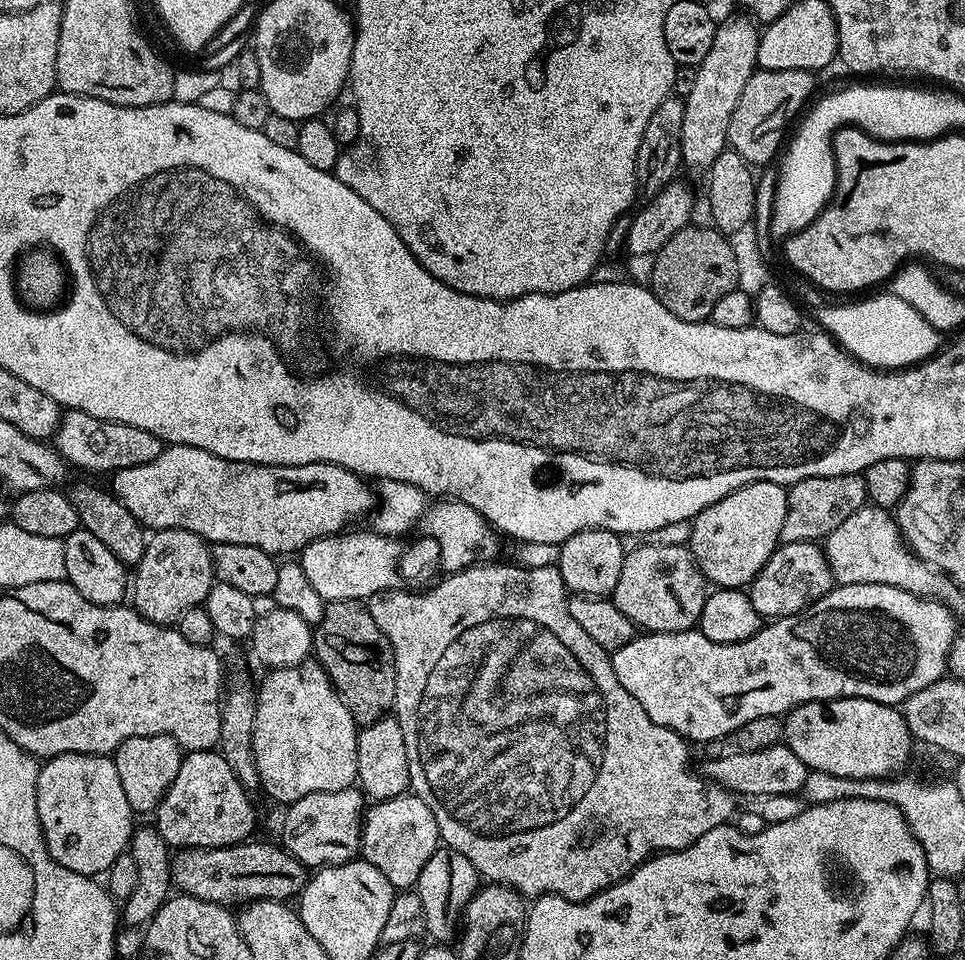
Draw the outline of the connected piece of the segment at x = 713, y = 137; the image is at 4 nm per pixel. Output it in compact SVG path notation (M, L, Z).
M736 14L740 16L728 16L725 20L721 19L716 26L714 34L714 42L710 46L710 50L706 53L706 58L702 58L702 62L695 65L697 70L697 78L695 79L694 90L684 100L684 113L682 114L682 138L680 139L680 158L685 169L689 168L692 172L707 173L710 166L714 166L714 158L718 158L718 154L722 154L728 148L728 131L730 130L730 118L734 118L734 106L738 106L738 98L742 98L742 89L746 87L746 82L750 82L753 72L757 71L756 59L758 58L758 42L760 41L761 29L758 27L757 21L753 20L747 14Z

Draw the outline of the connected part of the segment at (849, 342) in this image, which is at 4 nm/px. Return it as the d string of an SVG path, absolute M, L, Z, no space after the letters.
M886 292L840 306L832 314L822 315L820 320L821 327L849 355L880 370L900 370L923 363L934 356L943 345L943 337L936 328L930 326L908 303L903 303L901 299L891 297Z

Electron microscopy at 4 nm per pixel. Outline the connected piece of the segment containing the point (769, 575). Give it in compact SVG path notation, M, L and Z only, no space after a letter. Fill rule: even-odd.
M811 540L802 542L790 542L781 544L776 553L768 559L766 566L752 579L750 595L754 602L754 610L758 610L761 618L779 618L781 616L793 616L804 611L814 602L818 602L834 586L832 571L828 565L828 559L824 557L823 547Z

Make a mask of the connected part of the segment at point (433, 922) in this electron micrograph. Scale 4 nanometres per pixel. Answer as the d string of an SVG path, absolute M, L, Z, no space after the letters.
M447 846L436 849L435 854L422 866L422 874L414 886L414 891L422 898L422 908L426 918L425 933L436 942L452 942L457 939L462 924L464 908L470 902L478 887L478 873L470 858L462 858Z

